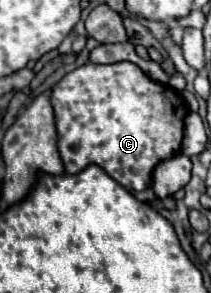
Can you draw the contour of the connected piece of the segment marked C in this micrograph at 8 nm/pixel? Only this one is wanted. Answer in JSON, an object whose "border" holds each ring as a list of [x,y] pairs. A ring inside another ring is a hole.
{"border":[[[86,62],[54,84],[50,102],[66,174],[78,174],[96,164],[126,190],[142,192],[150,186],[154,168],[182,150],[186,102],[174,88],[150,80],[136,64]]]}

